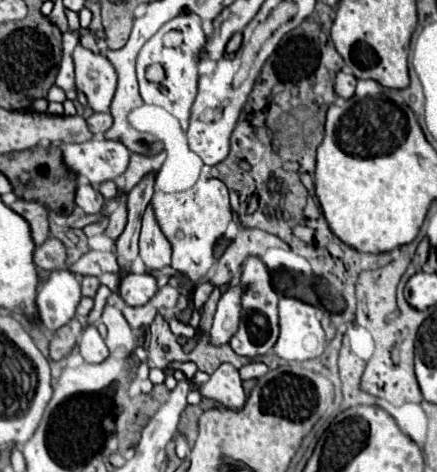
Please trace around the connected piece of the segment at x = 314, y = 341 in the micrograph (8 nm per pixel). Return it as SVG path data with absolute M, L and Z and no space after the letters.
M284 296L278 302L280 314L280 336L274 344L274 352L284 360L310 360L324 352L326 338L316 318L316 308Z

